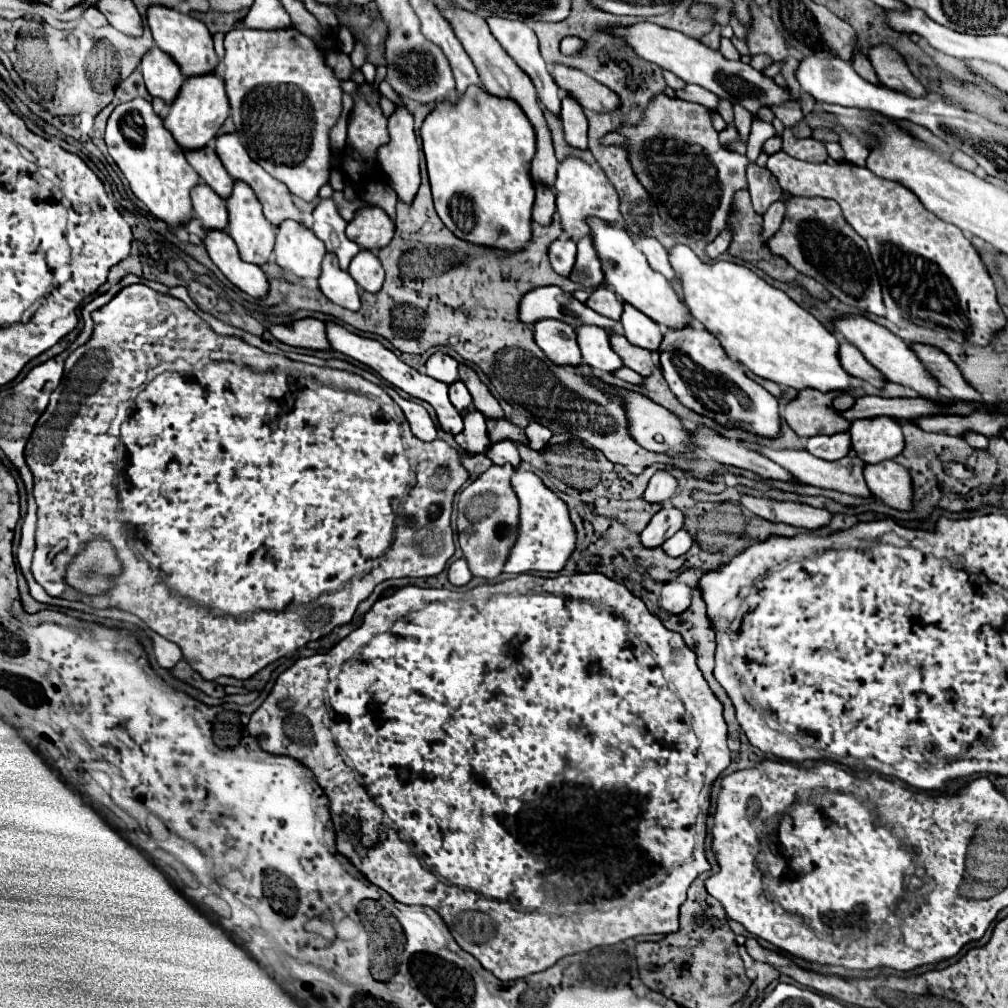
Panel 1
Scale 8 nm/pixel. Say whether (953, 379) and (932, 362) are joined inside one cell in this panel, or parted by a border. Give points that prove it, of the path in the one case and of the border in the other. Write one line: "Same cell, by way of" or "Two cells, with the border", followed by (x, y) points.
Same cell, by way of (942, 366)

